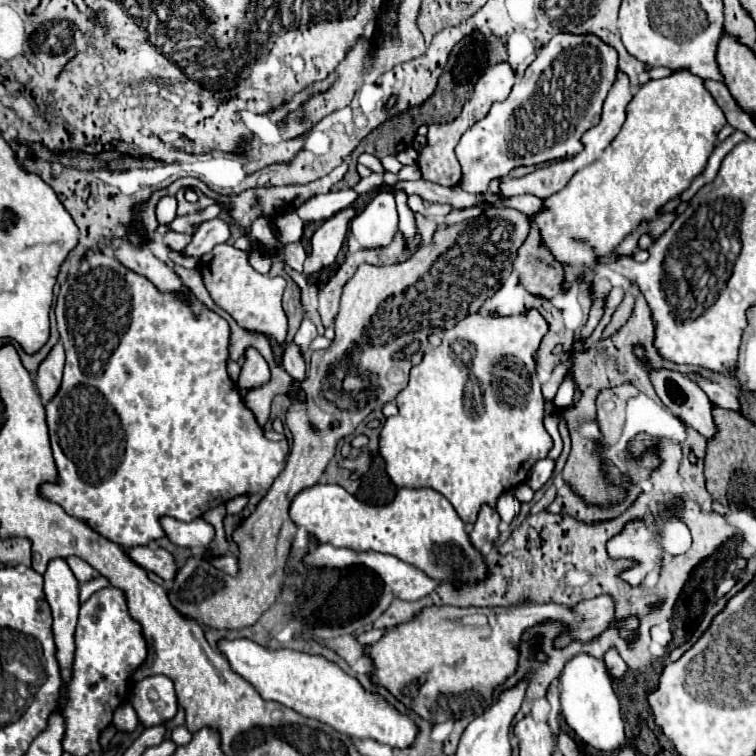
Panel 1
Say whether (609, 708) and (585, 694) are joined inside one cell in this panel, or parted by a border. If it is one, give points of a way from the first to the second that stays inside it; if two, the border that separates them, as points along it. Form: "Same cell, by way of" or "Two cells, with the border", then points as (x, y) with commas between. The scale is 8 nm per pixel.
Same cell, by way of (594, 693)

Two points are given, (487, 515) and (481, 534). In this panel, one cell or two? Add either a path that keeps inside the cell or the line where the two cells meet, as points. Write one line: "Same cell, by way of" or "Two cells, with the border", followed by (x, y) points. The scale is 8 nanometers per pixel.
Same cell, by way of (481, 522)

